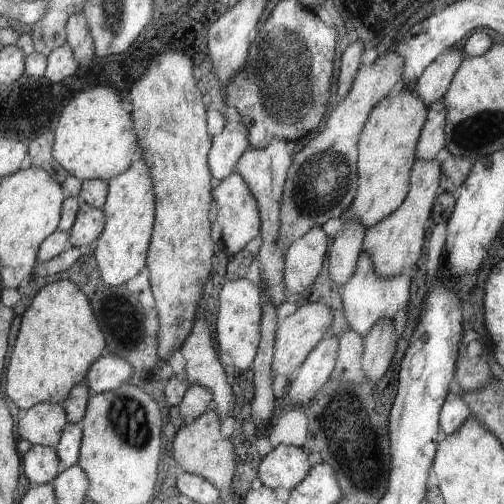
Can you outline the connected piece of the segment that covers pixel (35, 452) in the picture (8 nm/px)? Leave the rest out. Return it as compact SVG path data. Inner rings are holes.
M33 446L23 456L23 474L31 482L31 486L41 486L55 482L63 472L63 464L59 462L59 452L45 446Z

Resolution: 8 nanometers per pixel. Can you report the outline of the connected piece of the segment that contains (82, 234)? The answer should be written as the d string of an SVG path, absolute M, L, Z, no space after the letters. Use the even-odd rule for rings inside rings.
M81 202L77 222L71 230L71 246L79 248L83 244L99 242L99 236L103 234L107 226L107 214L101 208L93 208L87 202Z

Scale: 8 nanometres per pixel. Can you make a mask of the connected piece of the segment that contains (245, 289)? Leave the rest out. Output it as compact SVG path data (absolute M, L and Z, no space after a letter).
M249 280L225 282L219 290L217 306L219 306L219 314L215 318L215 324L217 324L217 338L219 338L219 360L223 360L223 366L247 370L247 366L251 364L253 356L257 356L259 350L261 320L263 320L261 290L257 284L251 284Z

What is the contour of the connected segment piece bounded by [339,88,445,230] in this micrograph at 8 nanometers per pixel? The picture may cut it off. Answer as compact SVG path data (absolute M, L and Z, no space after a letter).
M397 88L389 98L379 102L363 132L359 134L359 160L357 160L357 174L359 174L359 190L355 194L355 202L343 210L343 220L339 222L355 222L363 230L373 230L385 218L391 218L399 206L403 206L403 198L409 194L409 180L415 160L439 160L445 152L445 138L443 138L443 122L445 110L441 100L433 102L425 108L419 102L419 96L413 88L401 90Z

